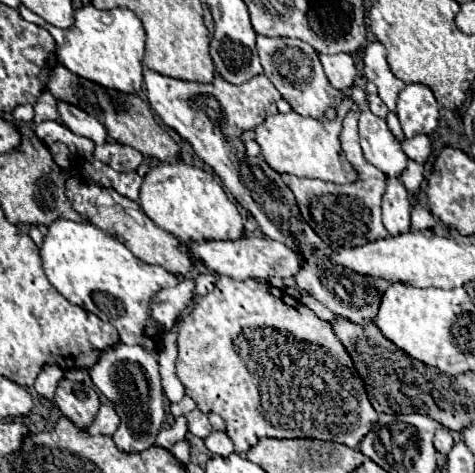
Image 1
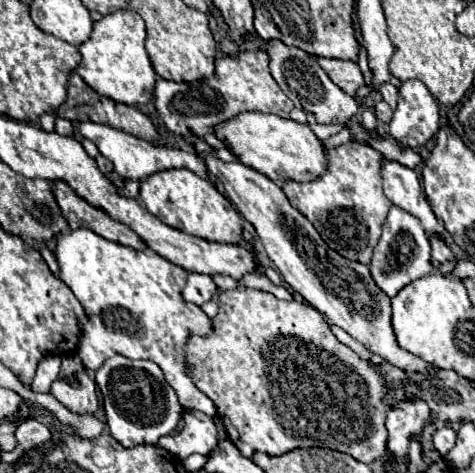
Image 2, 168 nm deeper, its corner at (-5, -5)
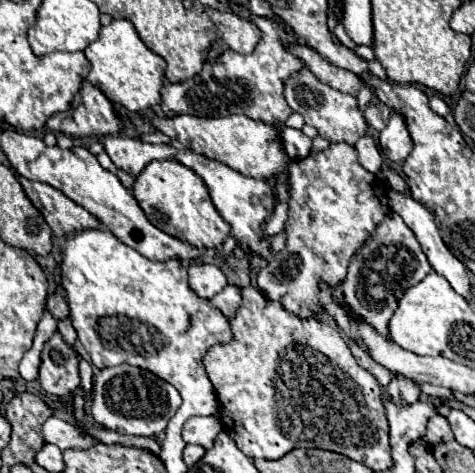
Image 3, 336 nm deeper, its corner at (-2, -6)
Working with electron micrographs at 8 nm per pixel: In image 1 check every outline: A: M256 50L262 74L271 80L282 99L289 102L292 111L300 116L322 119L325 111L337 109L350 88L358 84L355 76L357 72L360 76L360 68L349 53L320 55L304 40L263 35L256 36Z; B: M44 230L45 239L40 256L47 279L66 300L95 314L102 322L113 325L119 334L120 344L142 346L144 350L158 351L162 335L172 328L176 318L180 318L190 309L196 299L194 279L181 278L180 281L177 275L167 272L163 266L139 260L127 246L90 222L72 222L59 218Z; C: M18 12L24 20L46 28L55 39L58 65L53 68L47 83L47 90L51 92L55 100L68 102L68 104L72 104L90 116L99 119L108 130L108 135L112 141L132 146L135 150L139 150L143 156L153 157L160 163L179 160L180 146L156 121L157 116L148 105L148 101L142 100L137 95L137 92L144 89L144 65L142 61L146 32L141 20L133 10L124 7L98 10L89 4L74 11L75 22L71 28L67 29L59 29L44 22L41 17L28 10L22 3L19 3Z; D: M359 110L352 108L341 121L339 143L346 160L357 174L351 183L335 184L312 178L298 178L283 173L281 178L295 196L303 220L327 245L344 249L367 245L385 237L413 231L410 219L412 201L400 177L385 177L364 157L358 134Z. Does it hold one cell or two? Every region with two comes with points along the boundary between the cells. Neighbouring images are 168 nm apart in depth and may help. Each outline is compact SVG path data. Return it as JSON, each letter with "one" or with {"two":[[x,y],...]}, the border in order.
{"A":{"two":[[320,55],[319,61],[326,78],[338,89],[346,88],[348,90]]},"B":{"two":[[180,281],[172,287],[161,289],[149,302],[151,314],[163,333]]},"C":{"two":[[58,63],[104,87],[136,94]]},"D":{"two":[[388,177],[385,181],[385,188],[381,197],[381,221],[388,236]]}}

